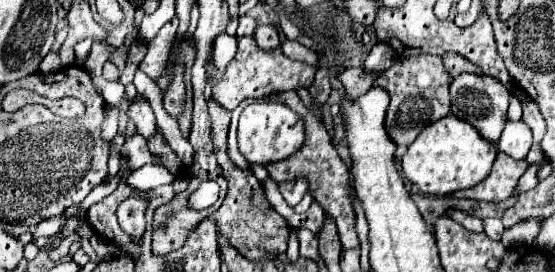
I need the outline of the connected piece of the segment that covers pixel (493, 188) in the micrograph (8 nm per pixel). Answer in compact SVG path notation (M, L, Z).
M498 152L490 176L484 182L480 182L478 186L474 186L470 190L456 192L454 196L456 198L484 200L484 202L502 202L502 200L516 194L518 180L526 172L526 168L528 168L526 160L506 158L506 154Z

